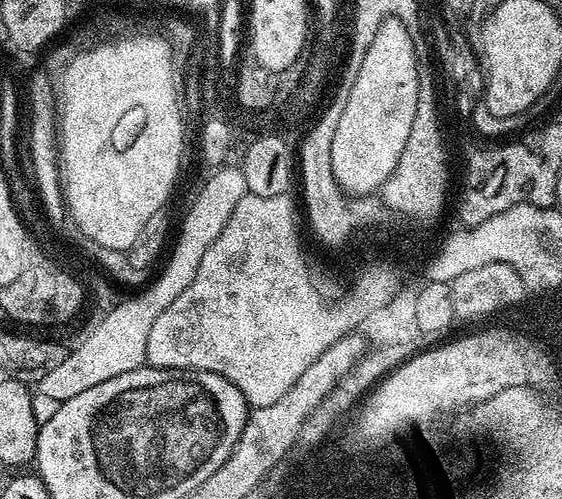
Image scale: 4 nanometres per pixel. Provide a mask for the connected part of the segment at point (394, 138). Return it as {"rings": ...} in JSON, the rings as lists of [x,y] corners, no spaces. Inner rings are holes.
{"rings":[[[385,19],[367,49],[358,79],[351,85],[347,107],[340,115],[335,138],[331,141],[331,169],[337,186],[349,197],[380,192],[382,185],[391,177],[412,132],[416,105],[420,99],[420,77],[401,79],[401,75],[389,75],[389,71],[401,71],[401,67],[385,63],[385,59],[401,59],[401,55],[393,55],[393,51],[409,47],[414,39],[414,32],[401,19]],[[385,75],[389,75],[389,79],[385,79]]]}

